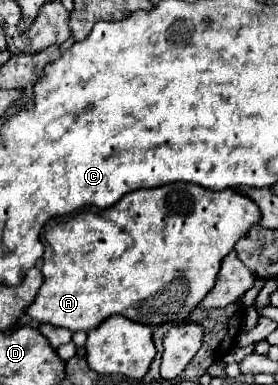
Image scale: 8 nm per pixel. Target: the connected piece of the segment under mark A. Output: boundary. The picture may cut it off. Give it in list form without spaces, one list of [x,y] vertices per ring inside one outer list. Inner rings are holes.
[[[171,183],[171,185],[163,185],[163,187],[157,187],[157,189],[137,189],[137,191],[131,191],[127,193],[119,203],[115,203],[113,207],[109,209],[97,209],[97,207],[85,207],[83,211],[75,213],[75,215],[69,215],[69,217],[57,217],[57,219],[51,219],[47,223],[47,227],[43,229],[43,243],[45,243],[45,255],[43,255],[43,285],[33,301],[33,305],[27,309],[27,315],[39,323],[51,323],[55,327],[65,327],[69,329],[71,333],[75,331],[91,331],[95,329],[99,323],[103,323],[103,319],[111,317],[111,315],[123,315],[131,321],[137,321],[137,323],[145,323],[149,327],[157,327],[157,325],[163,325],[163,323],[169,323],[169,325],[175,325],[175,323],[181,323],[189,317],[189,313],[199,305],[199,301],[207,295],[207,291],[213,289],[215,285],[215,277],[219,273],[219,267],[221,267],[221,261],[223,257],[235,247],[235,243],[251,229],[251,225],[259,223],[259,207],[255,207],[255,203],[237,193],[237,191],[207,191],[205,187],[201,187],[201,193],[199,193],[199,185],[195,183]]]

